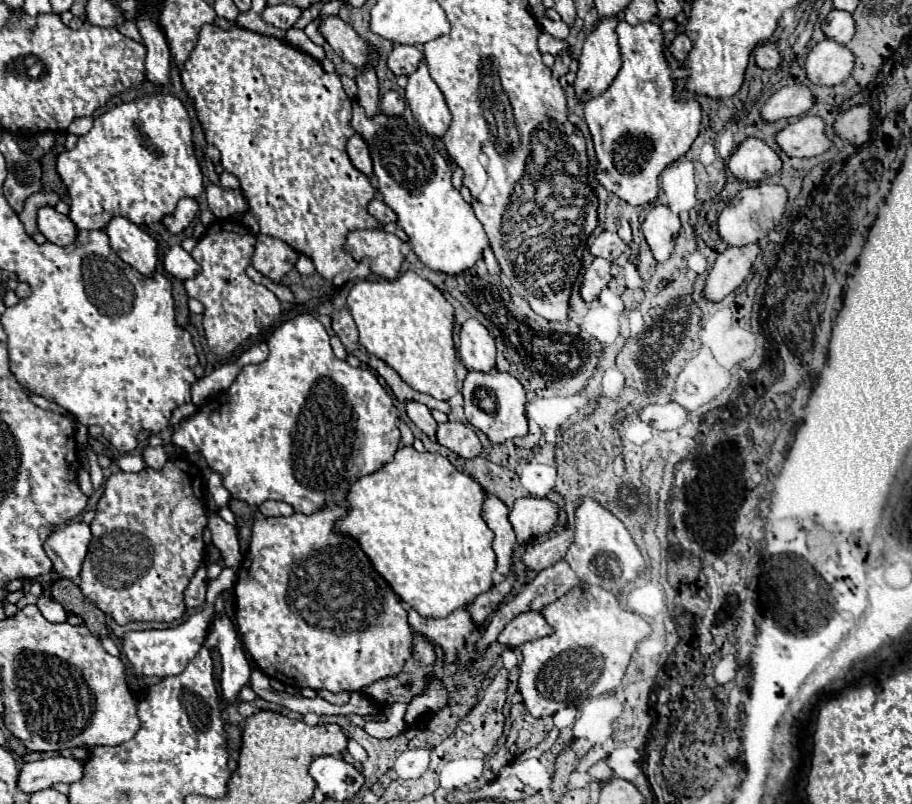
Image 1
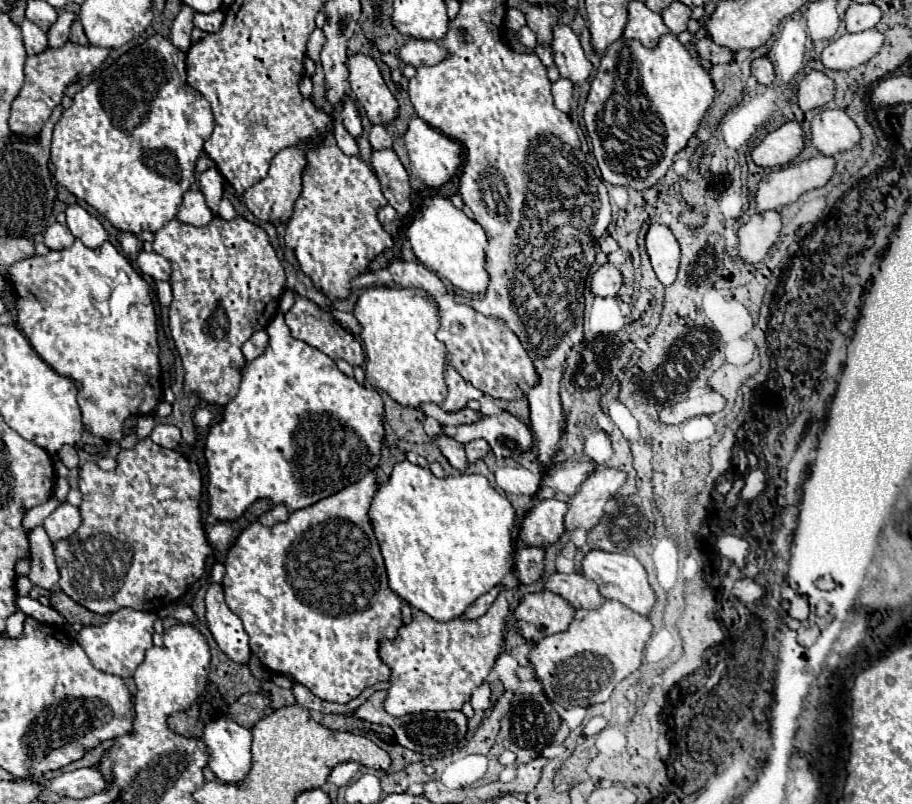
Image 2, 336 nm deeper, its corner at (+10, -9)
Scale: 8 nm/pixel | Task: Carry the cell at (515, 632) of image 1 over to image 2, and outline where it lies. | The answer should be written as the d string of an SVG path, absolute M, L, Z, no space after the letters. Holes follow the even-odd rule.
M543 590L527 594L515 610L515 618L523 620L521 636L537 640L565 630L575 616L575 608L555 592Z

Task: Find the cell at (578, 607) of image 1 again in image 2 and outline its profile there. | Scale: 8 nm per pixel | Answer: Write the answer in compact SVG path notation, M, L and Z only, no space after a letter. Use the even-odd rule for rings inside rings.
M607 600L597 610L577 610L575 620L561 634L545 636L529 654L549 702L559 708L593 706L609 700L613 688L643 664L643 648L651 636L649 618L617 600Z

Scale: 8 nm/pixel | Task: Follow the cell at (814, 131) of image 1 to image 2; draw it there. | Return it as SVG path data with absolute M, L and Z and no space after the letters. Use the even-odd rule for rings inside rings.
M833 108L823 110L811 120L811 140L821 154L835 156L853 148L861 140L861 132L847 112Z

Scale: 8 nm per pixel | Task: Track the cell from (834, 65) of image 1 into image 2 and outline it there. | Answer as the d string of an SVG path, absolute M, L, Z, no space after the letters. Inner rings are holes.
M877 28L847 32L823 50L821 60L831 70L851 70L873 58L881 50L883 40L885 36Z

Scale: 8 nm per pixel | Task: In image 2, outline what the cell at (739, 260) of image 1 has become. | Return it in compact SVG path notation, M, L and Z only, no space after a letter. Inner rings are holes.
M779 210L753 214L747 224L739 228L739 254L745 262L755 264L763 260L769 248L777 242L781 234L781 214Z

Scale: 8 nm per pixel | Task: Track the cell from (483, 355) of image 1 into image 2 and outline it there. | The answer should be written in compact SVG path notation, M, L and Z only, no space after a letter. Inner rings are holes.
M453 366L445 368L445 384L447 384L447 390L449 390L445 402L441 404L441 408L445 412L457 412L457 410L465 408L469 400L483 396L483 392L473 388L473 384L469 384Z

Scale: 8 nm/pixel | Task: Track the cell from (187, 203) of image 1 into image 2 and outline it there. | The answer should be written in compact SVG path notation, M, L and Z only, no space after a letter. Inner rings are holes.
M189 190L183 196L183 204L179 206L177 218L185 224L193 224L193 226L205 226L209 224L215 214L211 212L211 208L205 202L205 196L201 190Z

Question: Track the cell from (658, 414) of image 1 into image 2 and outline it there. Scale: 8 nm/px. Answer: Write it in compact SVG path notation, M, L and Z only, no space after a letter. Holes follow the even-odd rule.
M709 390L709 392L699 394L695 398L687 398L687 400L681 400L677 404L669 406L669 408L663 408L659 412L659 420L665 424L679 424L679 422L693 418L693 416L721 412L723 408L725 408L725 398L719 392Z

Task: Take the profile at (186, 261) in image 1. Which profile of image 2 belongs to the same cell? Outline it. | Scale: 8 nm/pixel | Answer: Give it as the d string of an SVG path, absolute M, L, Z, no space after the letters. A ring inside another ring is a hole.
M141 250L137 256L137 266L143 274L151 276L153 280L169 280L171 276L171 264L157 252Z

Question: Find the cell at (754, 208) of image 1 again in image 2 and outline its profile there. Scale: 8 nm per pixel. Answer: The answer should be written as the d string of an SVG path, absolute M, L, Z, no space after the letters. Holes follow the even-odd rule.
M819 154L815 158L803 160L799 164L789 164L789 168L769 172L757 190L755 204L757 212L777 210L779 206L795 202L803 192L821 188L829 182L837 166L837 158Z

